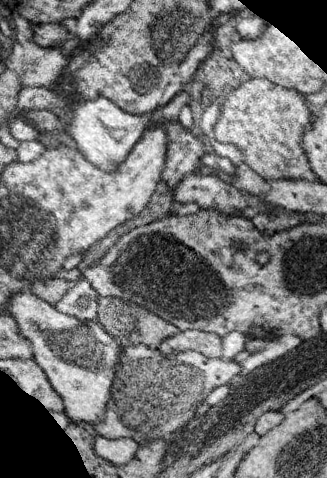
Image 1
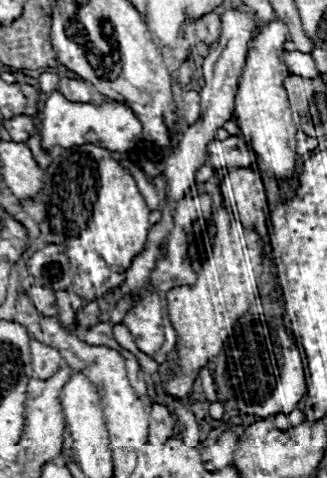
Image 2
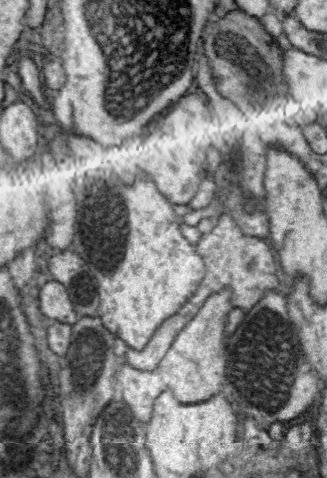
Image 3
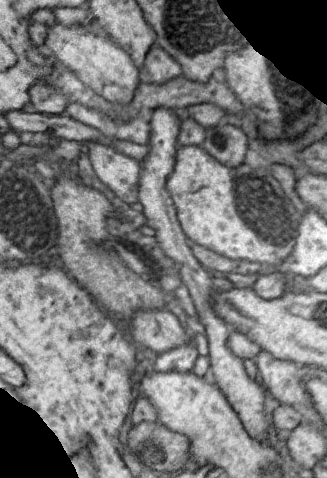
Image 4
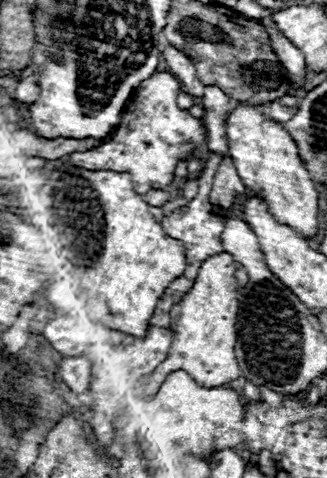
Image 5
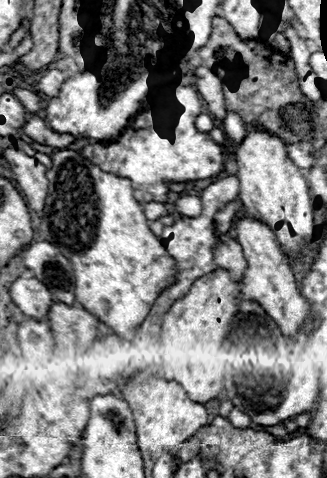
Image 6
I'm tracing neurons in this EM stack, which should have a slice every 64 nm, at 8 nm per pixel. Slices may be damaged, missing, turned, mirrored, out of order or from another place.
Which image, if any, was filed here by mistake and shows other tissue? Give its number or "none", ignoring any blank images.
1

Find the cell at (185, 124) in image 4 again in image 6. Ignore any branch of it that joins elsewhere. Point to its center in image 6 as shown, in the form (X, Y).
(73, 327)

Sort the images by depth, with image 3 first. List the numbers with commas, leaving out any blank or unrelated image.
3, 5, 6, 2, 4

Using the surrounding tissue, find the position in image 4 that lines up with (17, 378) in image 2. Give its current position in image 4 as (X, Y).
(169, 34)

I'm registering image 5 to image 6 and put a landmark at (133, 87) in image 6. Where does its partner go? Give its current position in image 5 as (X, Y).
(114, 85)

